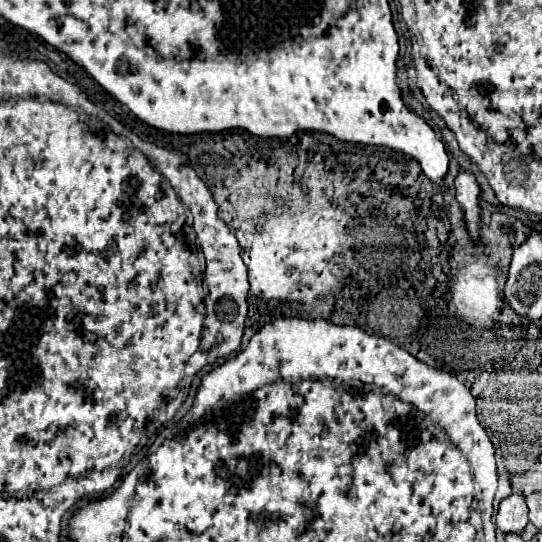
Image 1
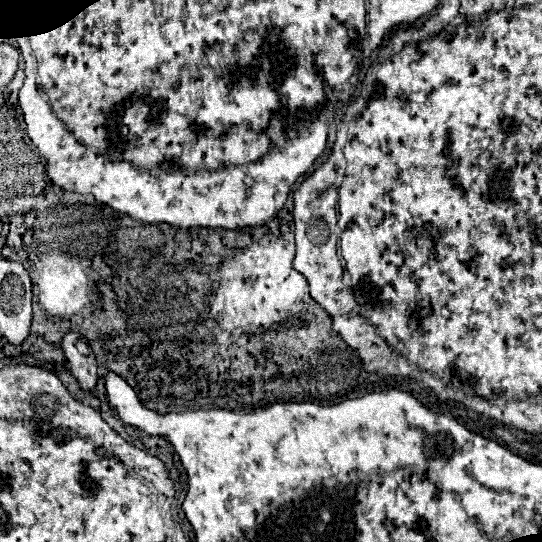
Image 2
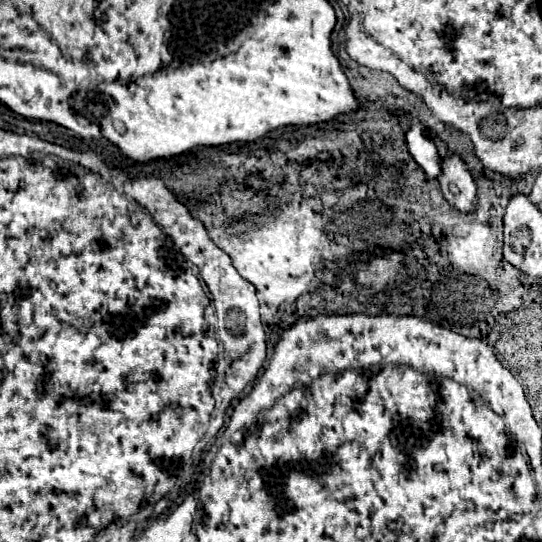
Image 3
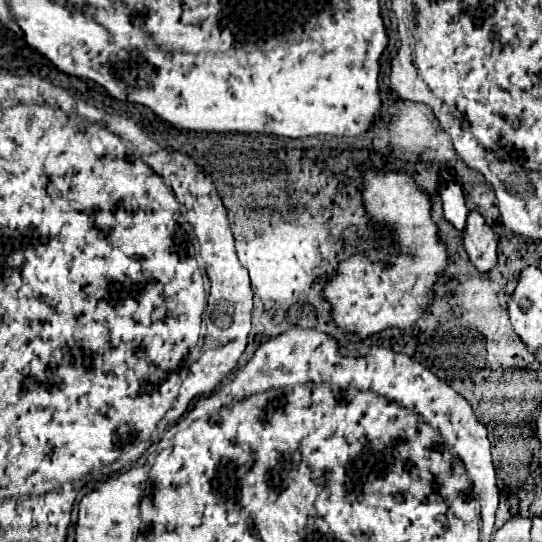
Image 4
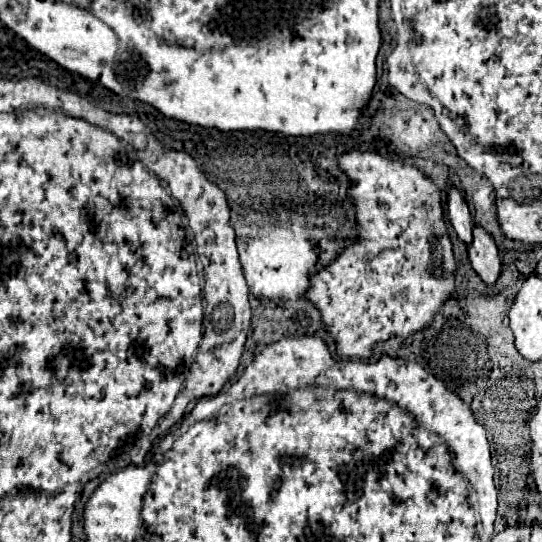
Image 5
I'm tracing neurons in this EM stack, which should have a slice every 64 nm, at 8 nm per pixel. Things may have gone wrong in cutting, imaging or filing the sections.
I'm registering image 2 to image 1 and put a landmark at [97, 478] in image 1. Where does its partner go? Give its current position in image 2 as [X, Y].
[411, 38]

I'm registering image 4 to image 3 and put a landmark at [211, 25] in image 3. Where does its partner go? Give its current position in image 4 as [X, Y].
[267, 20]

